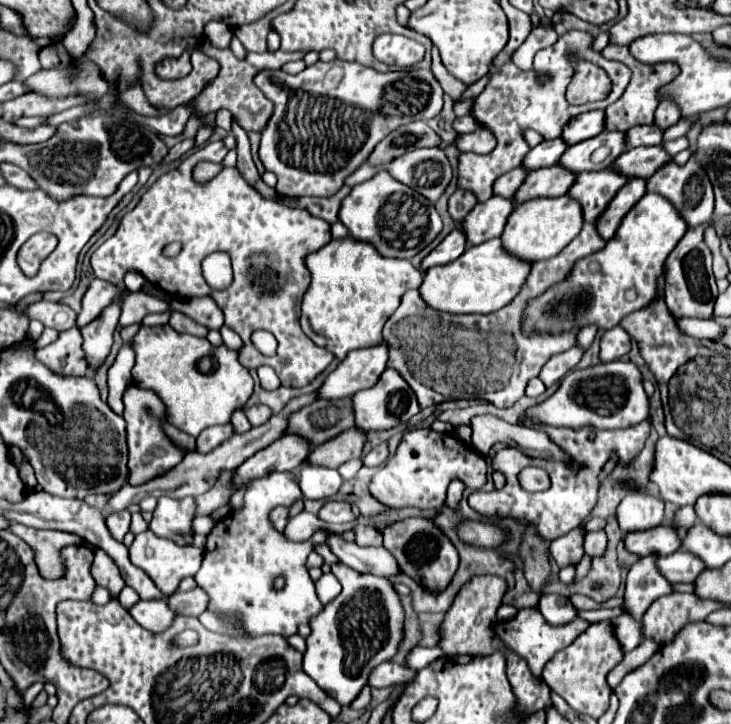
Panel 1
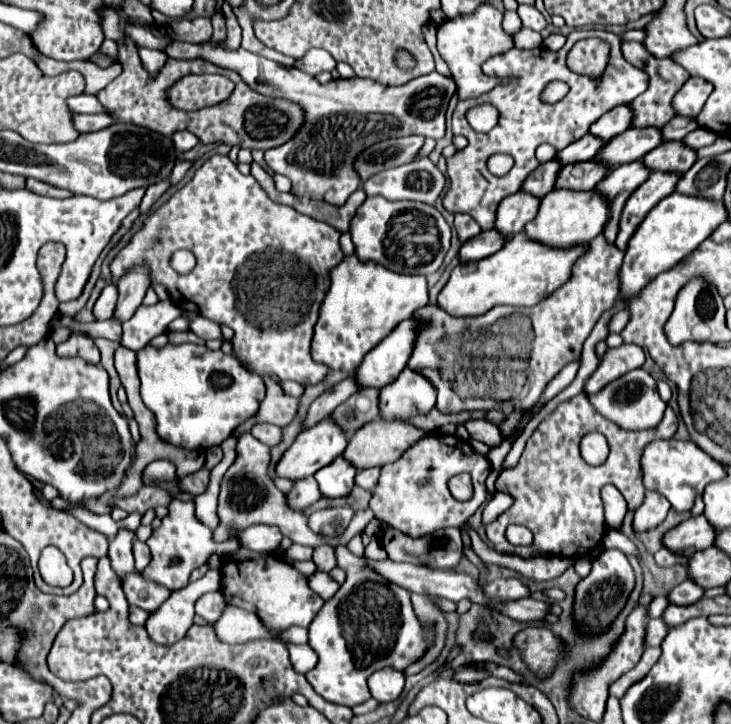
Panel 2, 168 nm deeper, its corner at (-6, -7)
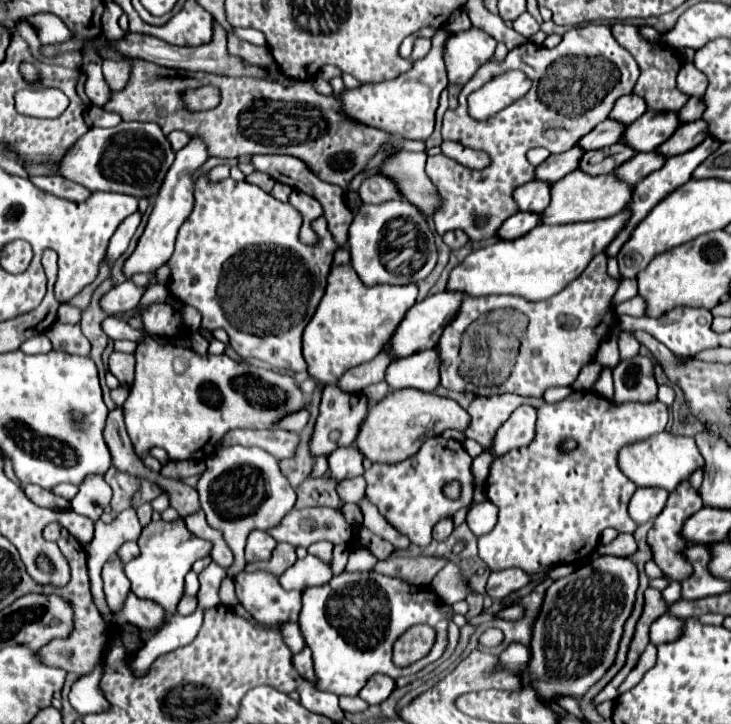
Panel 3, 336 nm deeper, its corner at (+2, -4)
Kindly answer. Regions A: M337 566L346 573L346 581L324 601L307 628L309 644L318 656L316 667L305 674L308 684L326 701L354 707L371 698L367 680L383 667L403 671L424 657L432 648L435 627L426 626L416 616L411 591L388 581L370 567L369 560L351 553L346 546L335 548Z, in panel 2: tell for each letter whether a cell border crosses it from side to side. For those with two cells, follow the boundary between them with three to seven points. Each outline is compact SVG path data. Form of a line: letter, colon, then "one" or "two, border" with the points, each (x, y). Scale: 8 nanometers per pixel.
A: one

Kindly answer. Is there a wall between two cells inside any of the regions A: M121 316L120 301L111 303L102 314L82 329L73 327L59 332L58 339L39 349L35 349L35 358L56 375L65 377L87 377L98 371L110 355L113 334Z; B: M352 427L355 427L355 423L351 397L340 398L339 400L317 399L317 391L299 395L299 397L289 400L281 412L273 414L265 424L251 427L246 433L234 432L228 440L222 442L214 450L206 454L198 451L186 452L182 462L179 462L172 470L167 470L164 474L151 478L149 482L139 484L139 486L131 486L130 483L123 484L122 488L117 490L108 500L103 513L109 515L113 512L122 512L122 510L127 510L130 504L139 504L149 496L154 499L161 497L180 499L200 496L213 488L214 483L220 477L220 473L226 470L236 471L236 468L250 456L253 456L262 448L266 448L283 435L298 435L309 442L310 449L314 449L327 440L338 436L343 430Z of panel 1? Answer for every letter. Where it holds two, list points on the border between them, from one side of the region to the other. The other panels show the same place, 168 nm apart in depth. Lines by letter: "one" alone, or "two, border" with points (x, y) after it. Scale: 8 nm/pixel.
A: two, border (81, 329), (81, 350), (90, 374)
B: two, border (317, 400), (311, 401), (293, 411), (286, 418), (286, 425), (282, 431), (283, 434)

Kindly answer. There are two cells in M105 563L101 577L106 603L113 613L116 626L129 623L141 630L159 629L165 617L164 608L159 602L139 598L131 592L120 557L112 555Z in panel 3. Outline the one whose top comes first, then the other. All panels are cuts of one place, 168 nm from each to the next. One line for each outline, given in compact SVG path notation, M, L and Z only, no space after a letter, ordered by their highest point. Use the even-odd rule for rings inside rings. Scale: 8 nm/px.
M112 555L105 563L101 571L104 594L109 609L115 613L124 603L125 595L131 591L131 584L125 576L124 563L120 557Z
M128 591L120 610L112 615L116 626L129 623L141 630L151 630L159 629L165 617L165 611L159 602L139 598L135 593Z

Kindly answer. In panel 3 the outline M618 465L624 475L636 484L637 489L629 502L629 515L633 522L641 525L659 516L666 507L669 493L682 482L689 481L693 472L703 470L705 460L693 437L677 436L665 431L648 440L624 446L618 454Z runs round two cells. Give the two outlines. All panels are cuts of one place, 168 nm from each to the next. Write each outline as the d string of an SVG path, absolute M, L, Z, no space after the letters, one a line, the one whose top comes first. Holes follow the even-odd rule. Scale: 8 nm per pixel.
M665 431L648 440L624 446L618 454L618 465L636 487L661 488L671 493L682 482L689 481L693 472L703 470L705 460L693 437L677 436Z
M637 487L629 502L629 515L637 525L659 516L666 507L669 492L661 488Z

